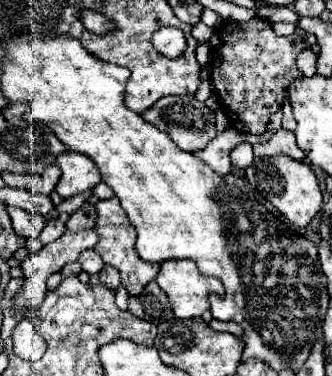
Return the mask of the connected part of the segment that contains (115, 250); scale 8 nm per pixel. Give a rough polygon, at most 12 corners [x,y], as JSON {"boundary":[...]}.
{"boundary":[[117,196],[99,200],[95,252],[131,296],[161,266],[135,252],[135,230]]}

